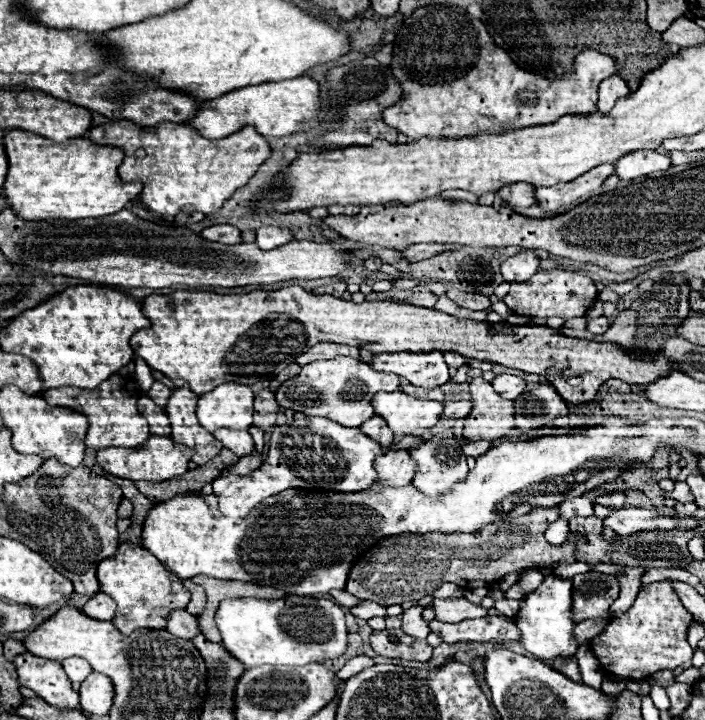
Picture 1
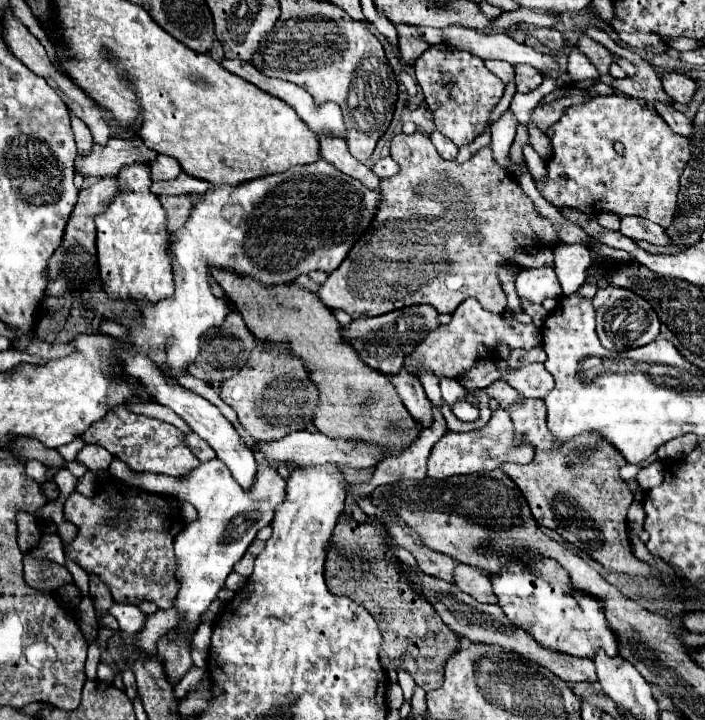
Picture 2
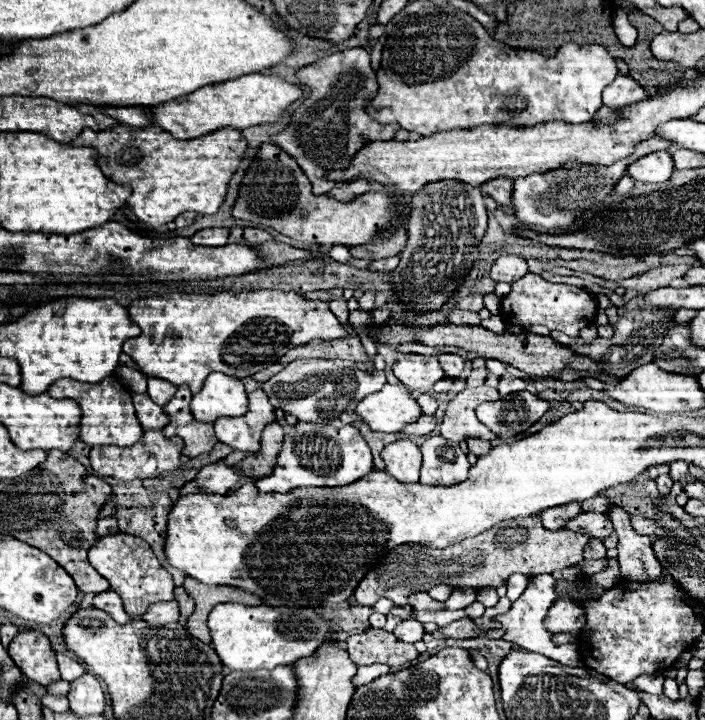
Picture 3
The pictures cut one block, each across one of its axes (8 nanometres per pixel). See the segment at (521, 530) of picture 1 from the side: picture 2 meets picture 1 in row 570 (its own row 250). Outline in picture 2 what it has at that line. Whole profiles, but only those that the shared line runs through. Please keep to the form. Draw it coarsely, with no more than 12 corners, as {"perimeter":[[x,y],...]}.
{"perimeter":[[394,136],[400,172],[322,284],[332,310],[500,314],[512,234],[552,246],[490,148],[442,160]]}

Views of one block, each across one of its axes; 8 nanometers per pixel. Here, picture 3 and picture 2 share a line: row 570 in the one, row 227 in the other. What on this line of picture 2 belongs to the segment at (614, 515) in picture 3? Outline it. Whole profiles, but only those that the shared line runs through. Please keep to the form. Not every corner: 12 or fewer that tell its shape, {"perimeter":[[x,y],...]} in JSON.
{"perimeter":[[638,216],[622,218],[620,232],[652,244],[668,244],[666,230]]}

